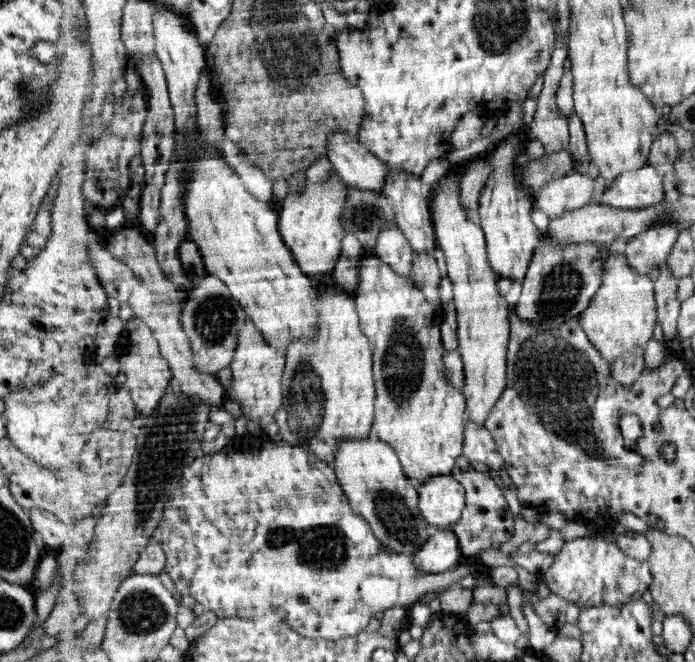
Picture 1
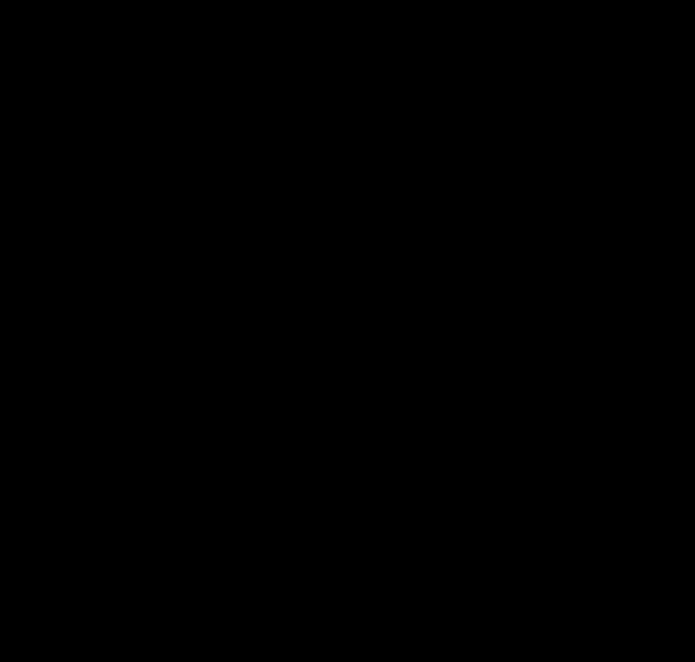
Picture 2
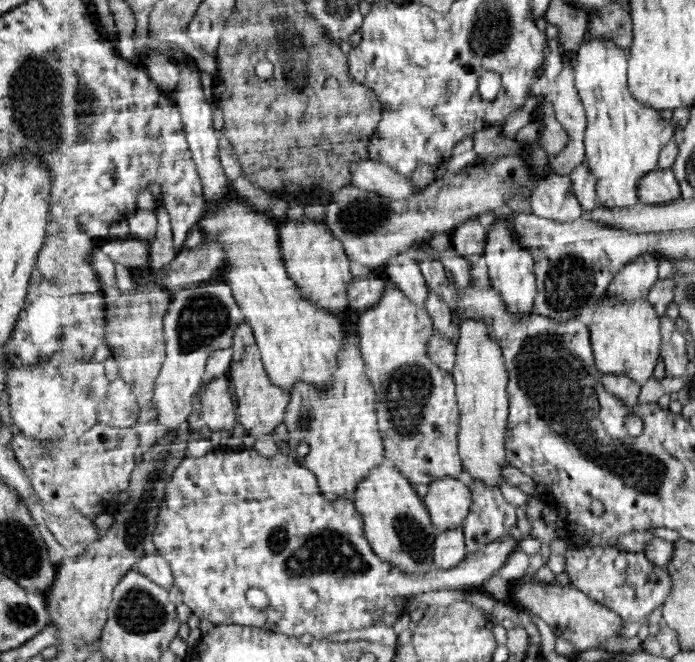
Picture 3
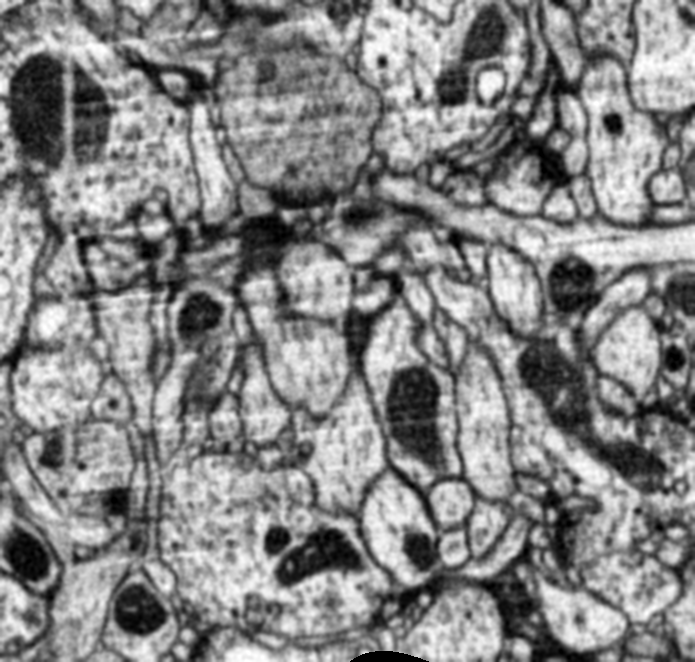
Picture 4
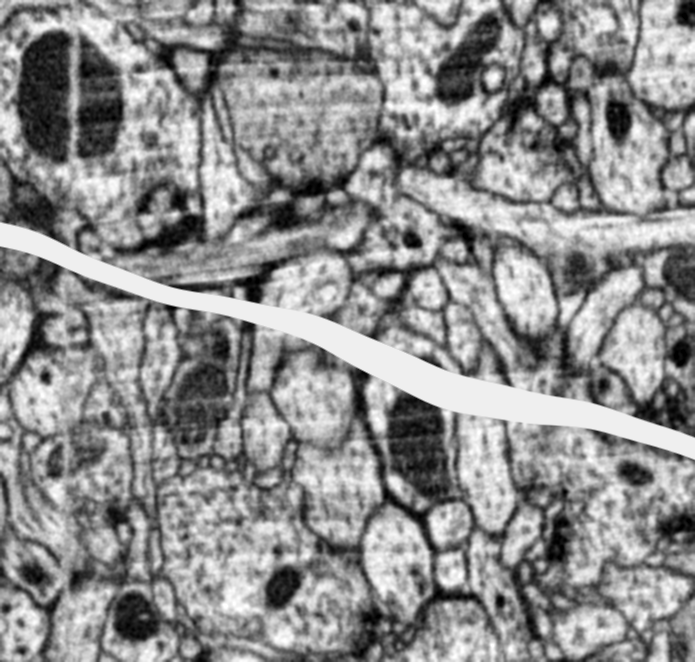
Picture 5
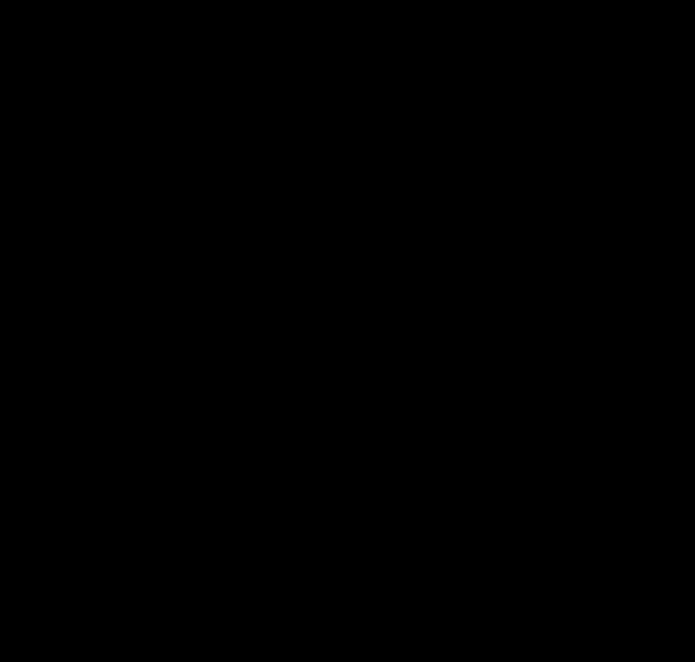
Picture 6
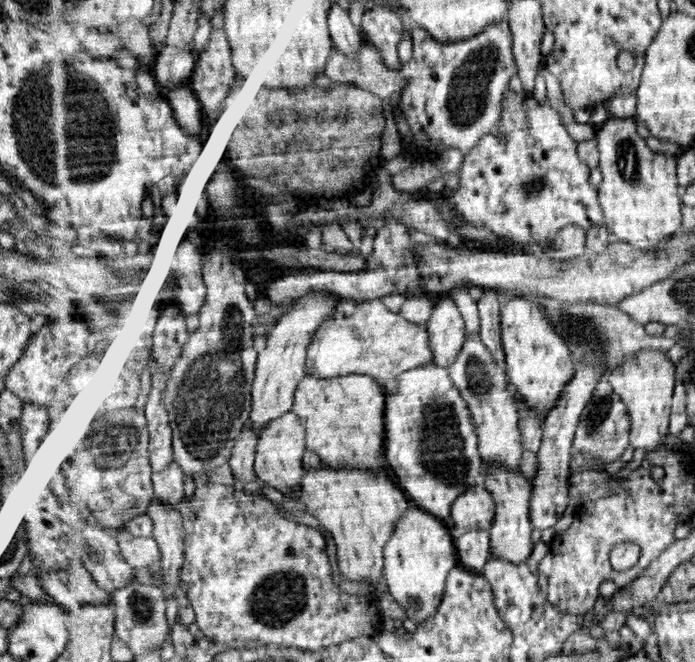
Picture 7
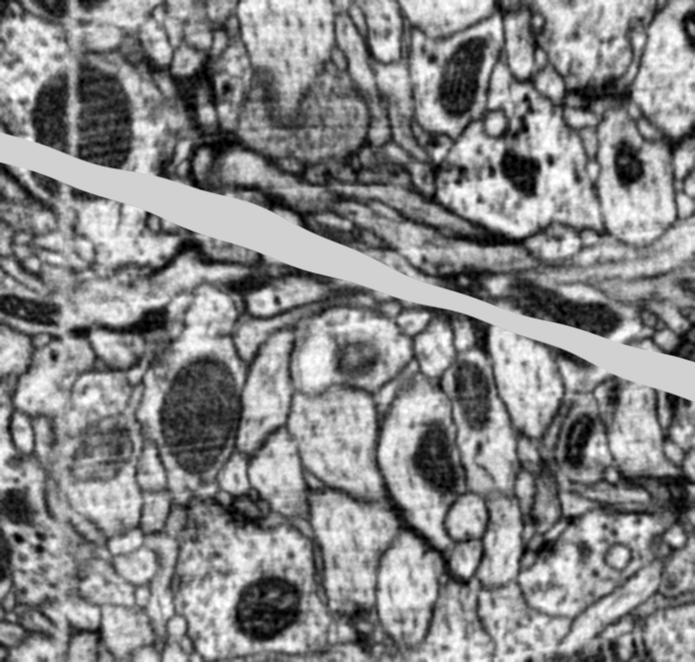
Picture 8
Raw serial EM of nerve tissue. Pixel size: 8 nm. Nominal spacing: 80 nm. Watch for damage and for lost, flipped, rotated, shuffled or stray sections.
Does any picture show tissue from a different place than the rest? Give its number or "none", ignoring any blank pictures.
none

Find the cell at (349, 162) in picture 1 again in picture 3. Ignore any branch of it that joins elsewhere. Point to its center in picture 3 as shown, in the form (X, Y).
(379, 178)

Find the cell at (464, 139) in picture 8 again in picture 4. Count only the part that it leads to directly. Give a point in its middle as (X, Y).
(527, 173)

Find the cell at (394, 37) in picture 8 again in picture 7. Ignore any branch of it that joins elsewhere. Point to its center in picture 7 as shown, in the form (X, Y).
(383, 25)

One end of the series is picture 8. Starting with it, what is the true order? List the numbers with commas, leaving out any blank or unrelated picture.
8, 7, 5, 4, 3, 1

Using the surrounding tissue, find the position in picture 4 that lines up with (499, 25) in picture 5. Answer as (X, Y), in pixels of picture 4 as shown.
(498, 30)

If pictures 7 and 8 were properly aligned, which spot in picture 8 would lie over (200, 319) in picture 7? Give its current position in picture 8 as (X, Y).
(188, 328)

